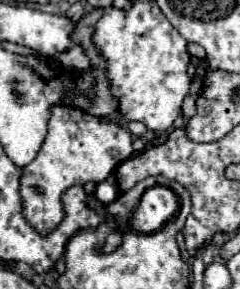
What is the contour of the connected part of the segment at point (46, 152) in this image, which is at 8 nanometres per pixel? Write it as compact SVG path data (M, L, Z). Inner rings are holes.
M57 105L49 119L47 139L33 163L23 167L19 189L23 199L23 217L39 233L49 235L65 219L63 193L73 185L83 185L87 181L105 181L119 163L133 155L131 133L115 123L101 123L99 117L85 113L83 109L71 105Z

